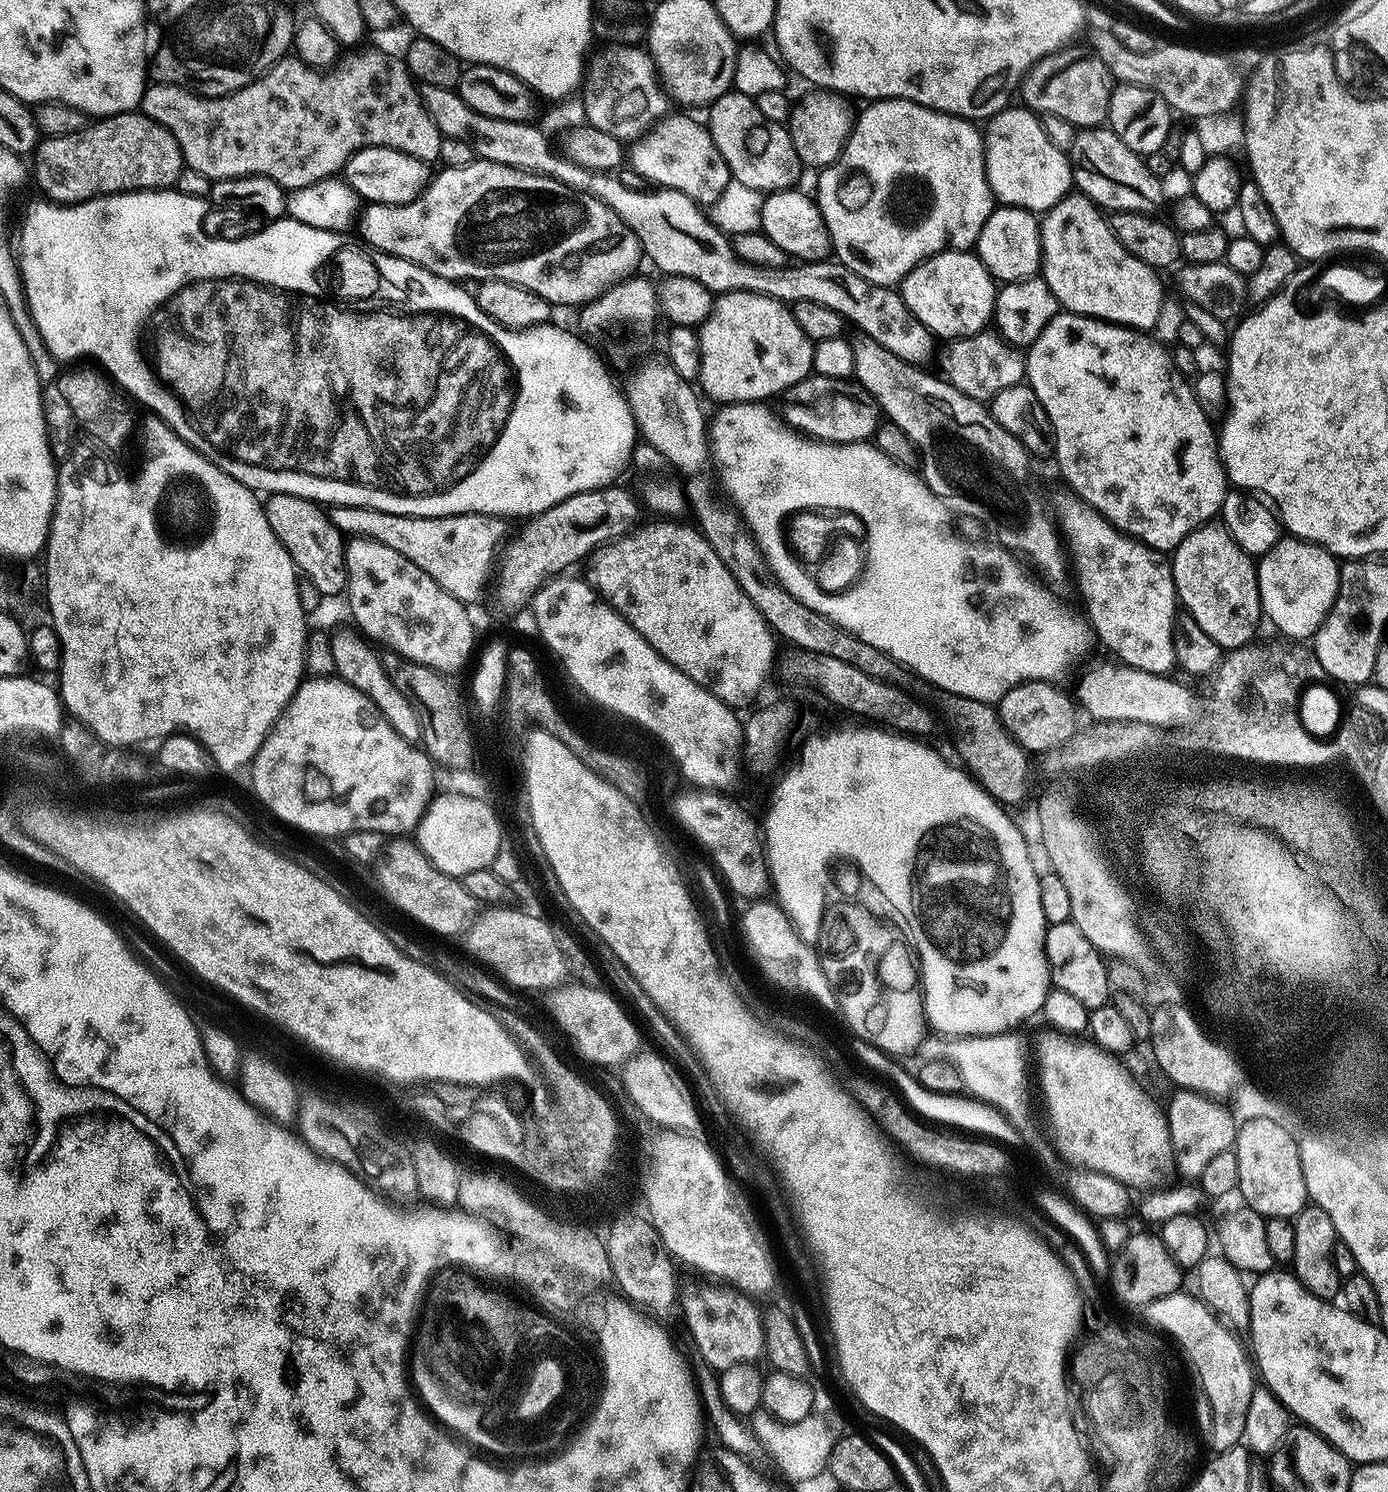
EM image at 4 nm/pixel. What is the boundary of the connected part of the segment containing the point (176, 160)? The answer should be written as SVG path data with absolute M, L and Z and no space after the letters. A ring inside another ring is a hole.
M143 111L119 112L117 116L89 123L81 132L66 132L45 141L35 155L36 180L50 200L58 204L83 204L97 196L115 196L117 192L168 190L179 181L186 165L184 155L170 130L154 122Z

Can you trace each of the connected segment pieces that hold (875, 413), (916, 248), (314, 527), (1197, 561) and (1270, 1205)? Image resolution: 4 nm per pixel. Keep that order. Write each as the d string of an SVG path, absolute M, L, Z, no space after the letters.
M809 374L805 380L798 381L793 388L783 393L784 413L782 419L789 428L817 440L830 444L858 444L873 435L876 425L881 423L882 413L872 396L861 386L853 386L848 380L835 380L829 376Z
M873 100L867 107L868 109L861 116L859 113L855 117L852 133L848 135L848 141L845 142L839 158L828 167L819 169L817 176L820 177L816 180L814 199L820 208L819 215L824 220L824 229L828 232L830 248L835 259L853 271L854 274L868 280L869 283L888 286L899 281L902 274L907 272L910 266L921 264L927 257L945 251L949 247L948 239L955 234L956 228L960 228L964 224L964 211L968 208L968 195L972 192L977 206L987 209L989 207L988 200L990 201L990 189L987 183L980 182L978 184L972 177L968 176L968 158L962 142L962 131L965 130L965 123L967 123L965 119L959 116L950 116L946 112L935 112L933 108L927 108L909 100Z
M274 492L267 497L264 513L270 522L270 530L286 546L290 558L303 575L318 586L321 597L336 596L348 587L348 571L344 561L345 537L332 524L331 515L314 500Z
M1204 531L1193 532L1171 553L1176 598L1179 607L1188 611L1187 619L1193 620L1220 649L1243 648L1249 643L1250 628L1240 617L1240 607L1244 604L1244 587L1254 580L1254 564L1223 531Z
M1253 1115L1239 1125L1236 1133L1239 1195L1244 1195L1247 1207L1265 1218L1295 1218L1309 1203L1297 1137L1284 1133L1284 1129L1267 1118Z

